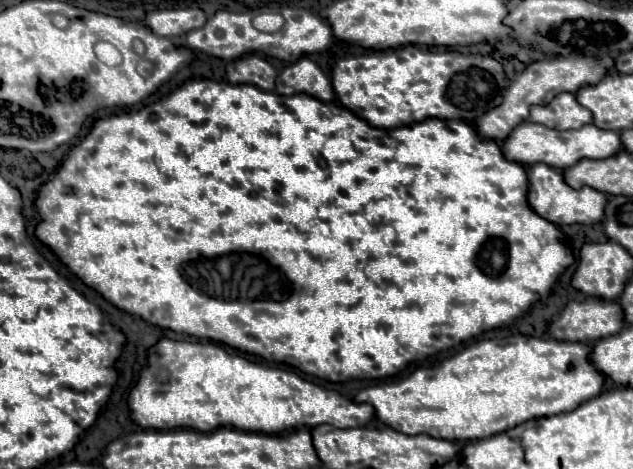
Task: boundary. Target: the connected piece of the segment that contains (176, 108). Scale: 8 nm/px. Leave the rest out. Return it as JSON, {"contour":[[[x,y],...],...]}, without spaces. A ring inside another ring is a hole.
{"contour":[[[197,79],[197,81],[187,81],[185,85],[181,85],[179,89],[174,89],[168,95],[161,98],[161,101],[143,107],[139,111],[131,111],[131,113],[123,113],[123,115],[113,115],[113,117],[105,117],[95,121],[93,129],[89,131],[89,135],[71,149],[69,157],[63,161],[61,169],[57,171],[57,177],[53,177],[53,181],[49,181],[49,185],[45,185],[45,189],[41,189],[41,193],[37,195],[37,207],[41,213],[41,223],[37,225],[37,239],[43,241],[45,245],[49,245],[59,257],[61,261],[79,277],[83,279],[85,285],[93,287],[95,291],[99,291],[107,301],[111,301],[115,307],[139,315],[145,321],[177,331],[177,333],[187,333],[199,339],[209,339],[209,341],[217,341],[217,343],[225,343],[229,347],[235,347],[243,353],[249,355],[259,355],[267,361],[273,363],[281,363],[281,365],[289,365],[293,369],[299,369],[303,373],[321,377],[321,379],[331,379],[331,381],[347,381],[347,379],[385,379],[385,377],[393,377],[395,373],[399,373],[403,367],[407,367],[413,361],[421,361],[427,359],[435,353],[447,351],[459,343],[465,343],[485,331],[503,327],[515,319],[519,319],[521,315],[525,315],[525,311],[539,299],[549,297],[553,293],[553,285],[559,279],[559,275],[575,261],[571,247],[565,243],[565,235],[561,233],[561,229],[557,225],[553,225],[551,221],[539,217],[531,205],[527,203],[527,171],[521,163],[509,161],[505,159],[501,147],[497,141],[493,139],[481,139],[481,135],[477,133],[477,129],[471,123],[465,121],[441,121],[441,119],[425,119],[421,123],[413,123],[413,125],[405,125],[405,127],[397,127],[397,129],[379,129],[369,125],[365,119],[361,119],[359,115],[355,115],[353,111],[349,111],[343,105],[337,103],[323,103],[317,101],[315,97],[309,97],[305,93],[299,95],[275,95],[275,93],[267,93],[261,91],[253,85],[232,85],[228,82],[211,81],[211,79]],[[289,229],[297,231],[295,235],[287,235]],[[285,283],[291,285],[289,287],[289,297],[283,301],[285,295]]]}

